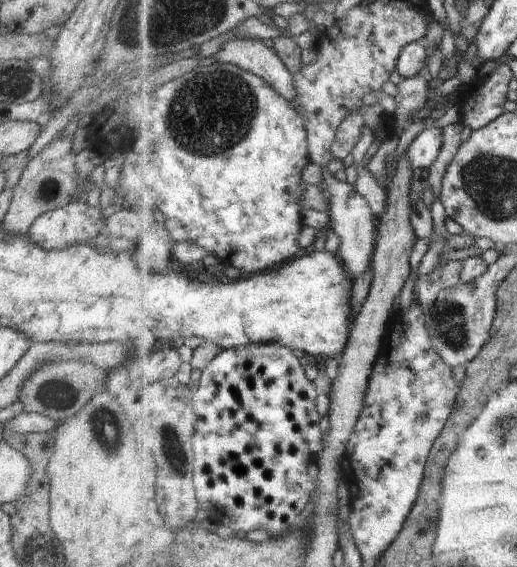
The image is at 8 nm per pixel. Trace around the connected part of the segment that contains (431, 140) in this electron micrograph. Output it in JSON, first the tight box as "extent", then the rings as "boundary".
{"extent":[409,128,443,169],"boundary":[[[426,128],[409,146],[409,157],[413,169],[429,168],[437,161],[443,149],[443,129]]]}

